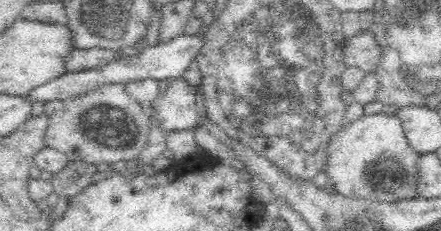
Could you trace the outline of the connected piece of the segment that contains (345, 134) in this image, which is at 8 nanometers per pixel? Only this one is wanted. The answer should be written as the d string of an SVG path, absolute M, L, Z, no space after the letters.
M385 112L362 115L353 122L346 121L343 129L328 143L328 160L323 168L335 190L342 194L354 192L354 188L360 186L360 182L346 182L346 180L362 178L360 172L362 172L364 164L370 164L372 160L376 160L376 156L388 152L390 146L394 146L394 150L398 146L398 158L404 160L404 164L406 164L404 168L410 174L416 172L416 167L422 154L411 148L403 130L404 127L398 115L387 115Z

